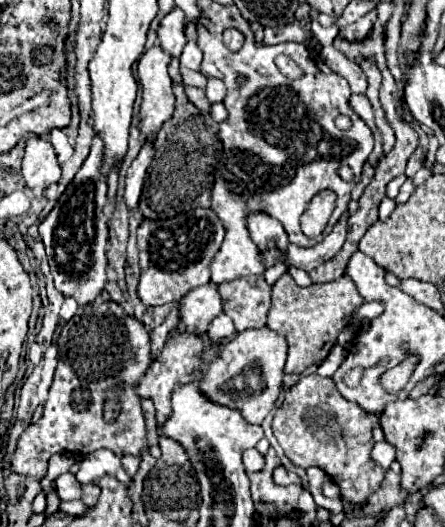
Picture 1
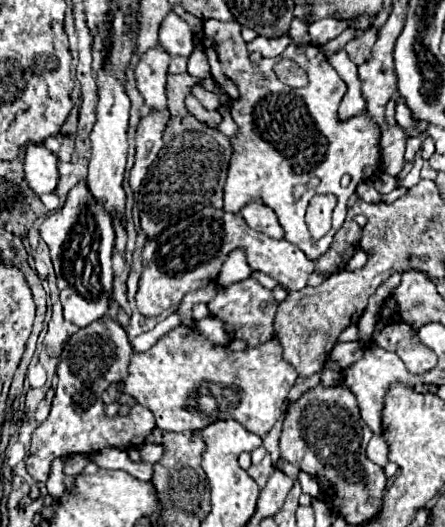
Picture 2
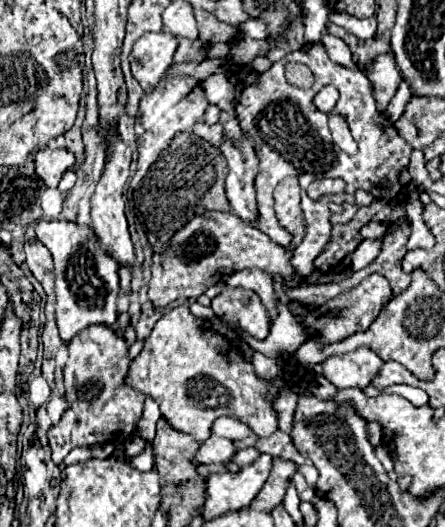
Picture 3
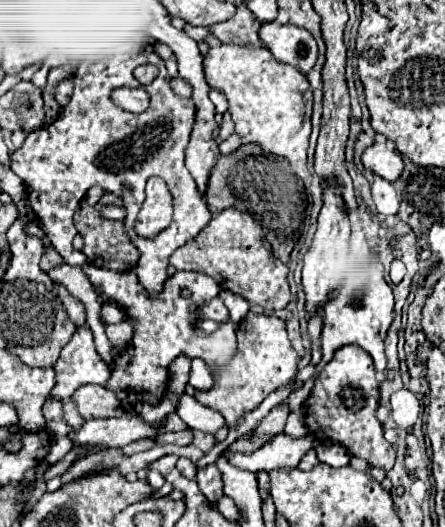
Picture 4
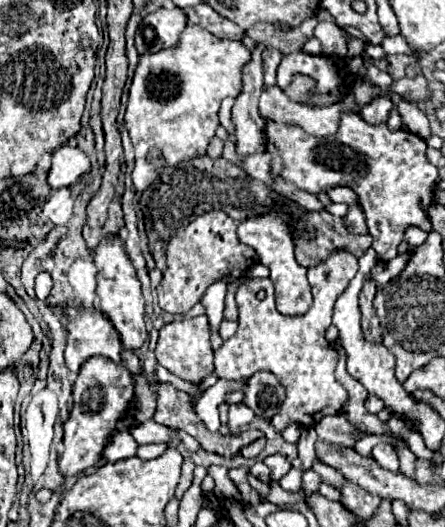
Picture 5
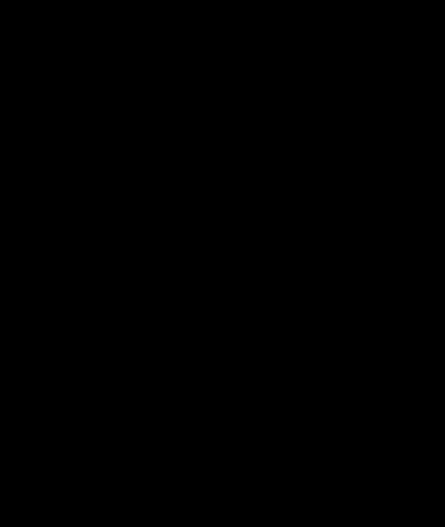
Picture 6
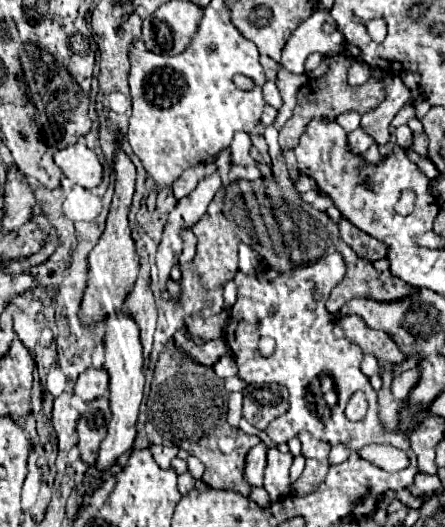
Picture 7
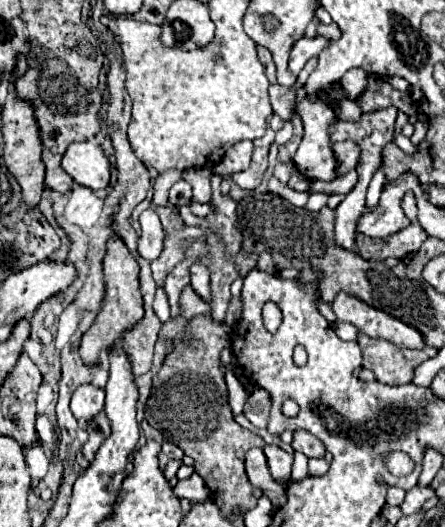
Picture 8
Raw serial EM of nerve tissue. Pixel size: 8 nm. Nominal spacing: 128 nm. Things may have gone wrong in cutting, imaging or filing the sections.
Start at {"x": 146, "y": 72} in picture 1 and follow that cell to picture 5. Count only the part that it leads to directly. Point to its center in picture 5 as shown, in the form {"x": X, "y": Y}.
{"x": 162, "y": 29}

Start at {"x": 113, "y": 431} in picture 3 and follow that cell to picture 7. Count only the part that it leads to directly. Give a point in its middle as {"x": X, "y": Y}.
{"x": 92, "y": 428}

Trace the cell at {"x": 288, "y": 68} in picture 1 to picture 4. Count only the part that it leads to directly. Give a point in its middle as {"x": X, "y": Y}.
{"x": 145, "y": 74}

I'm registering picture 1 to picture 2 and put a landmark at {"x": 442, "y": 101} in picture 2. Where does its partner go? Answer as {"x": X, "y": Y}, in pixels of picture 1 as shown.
{"x": 444, "y": 105}

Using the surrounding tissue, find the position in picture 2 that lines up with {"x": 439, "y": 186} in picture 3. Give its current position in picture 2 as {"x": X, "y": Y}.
{"x": 430, "y": 181}

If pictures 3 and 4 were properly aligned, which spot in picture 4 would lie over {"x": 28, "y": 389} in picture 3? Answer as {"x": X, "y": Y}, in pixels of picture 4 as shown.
{"x": 419, "y": 393}

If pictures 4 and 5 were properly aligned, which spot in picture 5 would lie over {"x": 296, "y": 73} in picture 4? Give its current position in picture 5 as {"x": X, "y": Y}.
{"x": 148, "y": 68}

